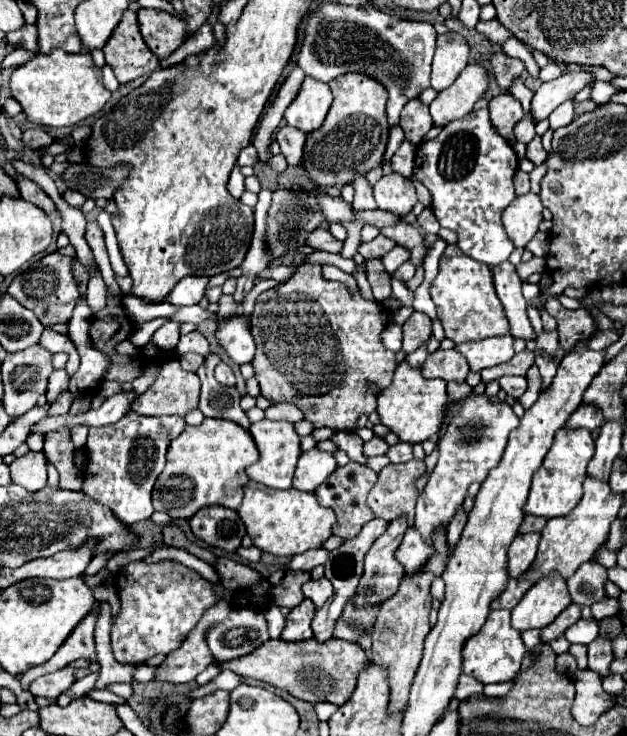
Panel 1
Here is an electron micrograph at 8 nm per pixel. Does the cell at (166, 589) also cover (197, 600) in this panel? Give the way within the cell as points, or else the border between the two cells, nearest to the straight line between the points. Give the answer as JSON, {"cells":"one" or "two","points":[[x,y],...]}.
{"cells":"one","points":[[182,592]]}

